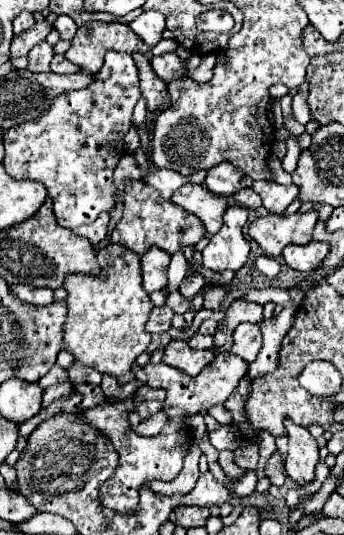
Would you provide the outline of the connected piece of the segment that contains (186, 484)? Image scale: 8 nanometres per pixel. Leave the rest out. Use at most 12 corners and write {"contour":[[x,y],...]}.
{"contour":[[191,445],[185,467],[169,483],[151,481],[157,495],[187,495],[199,479],[197,445]]}

